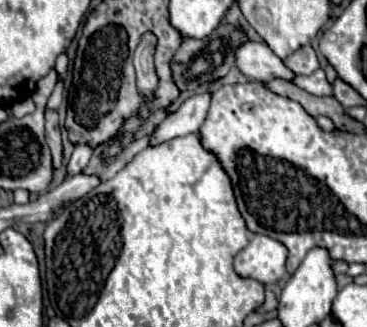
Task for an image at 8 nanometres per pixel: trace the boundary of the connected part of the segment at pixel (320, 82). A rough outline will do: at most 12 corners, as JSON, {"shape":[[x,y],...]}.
{"shape":[[321,68],[293,82],[309,94],[331,96],[333,86]]}

